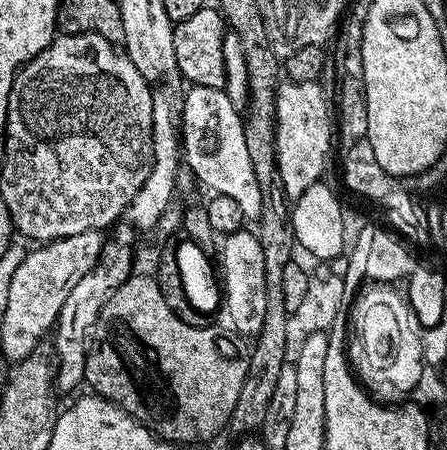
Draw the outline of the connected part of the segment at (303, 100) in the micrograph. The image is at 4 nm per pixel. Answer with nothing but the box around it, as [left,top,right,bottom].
[274,82,336,201]

